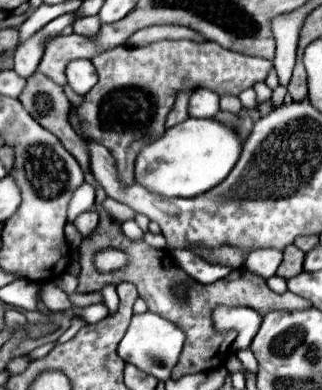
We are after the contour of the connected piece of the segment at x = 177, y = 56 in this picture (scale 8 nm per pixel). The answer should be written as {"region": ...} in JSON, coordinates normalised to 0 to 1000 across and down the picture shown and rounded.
{"region":[[[484,105],[447,121],[348,121],[286,146],[286,167],[304,182],[304,213],[286,223],[286,233],[261,249],[261,259],[242,274],[224,274],[217,290],[236,295],[248,310],[248,331],[267,356],[286,367],[317,367],[360,408],[360,428],[373,444],[373,459],[385,469],[416,469],[416,418],[429,403],[429,387],[453,377],[453,367],[472,367],[478,356],[503,351],[516,295],[528,290],[547,244],[559,233],[602,233],[602,228],[652,228],[677,244],[745,244],[758,228],[783,223],[795,208],[820,208],[845,156],[752,141],[708,131],[658,105]]]}

